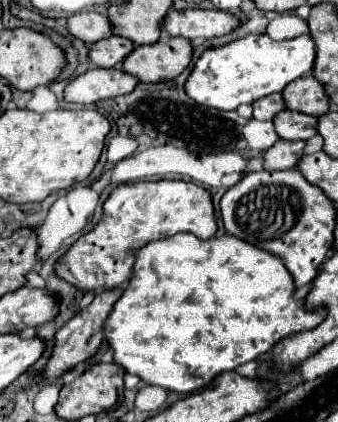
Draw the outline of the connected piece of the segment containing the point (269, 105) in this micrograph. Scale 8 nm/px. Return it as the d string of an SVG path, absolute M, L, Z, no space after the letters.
M273 93L273 95L267 95L253 103L253 119L271 121L283 109L285 109L285 103L283 103L281 93Z

